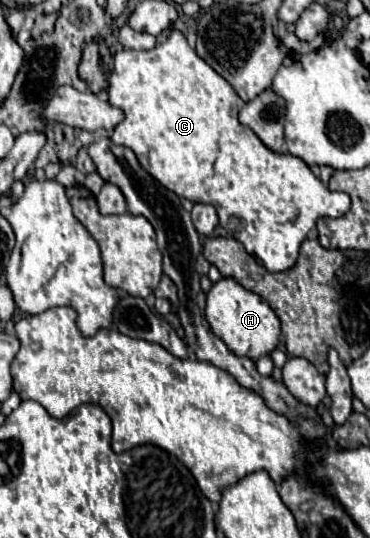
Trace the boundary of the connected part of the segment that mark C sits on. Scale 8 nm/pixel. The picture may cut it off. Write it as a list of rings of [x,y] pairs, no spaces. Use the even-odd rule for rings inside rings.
[[[178,29],[150,51],[122,49],[114,55],[114,67],[108,79],[108,103],[124,113],[124,119],[110,135],[112,143],[132,149],[144,171],[156,177],[168,191],[192,203],[214,205],[220,225],[228,235],[240,241],[272,273],[286,271],[296,263],[300,243],[316,225],[318,217],[342,217],[350,209],[348,193],[330,191],[302,159],[270,151],[252,129],[238,121],[240,97],[226,79],[196,55]]]

